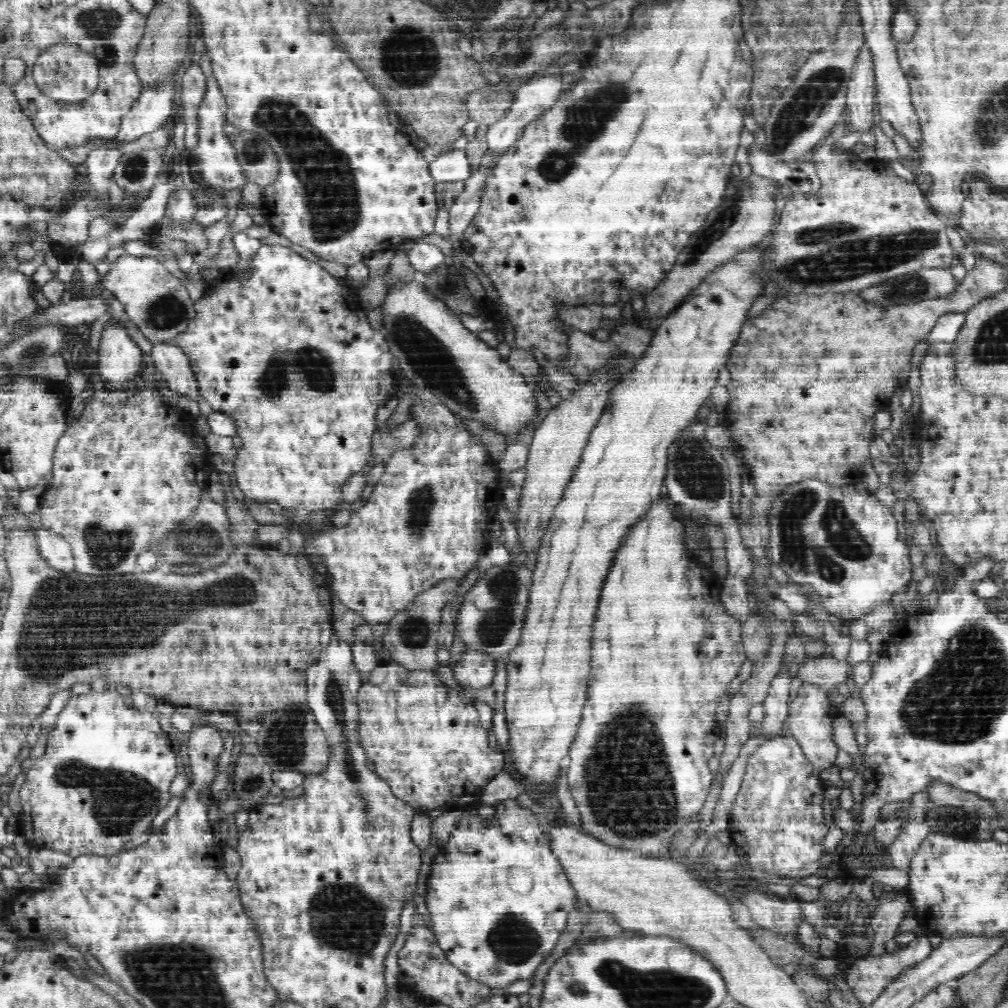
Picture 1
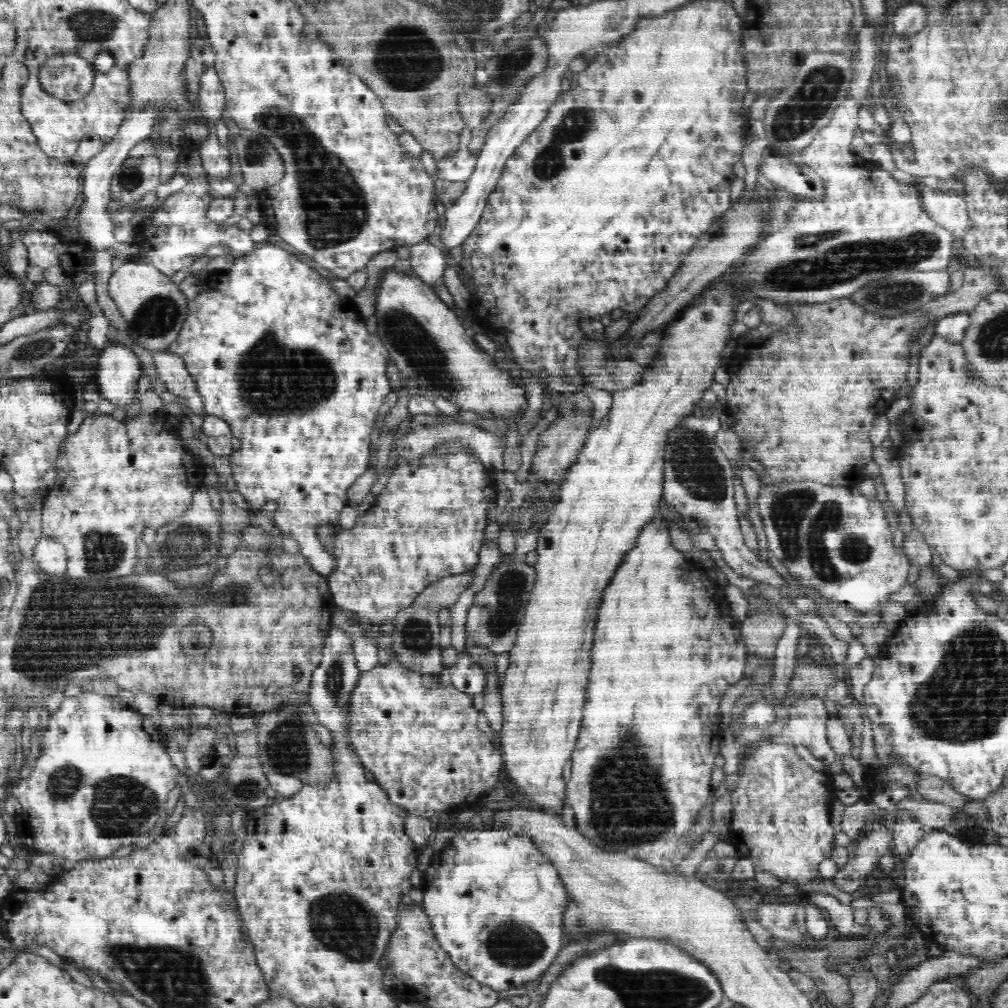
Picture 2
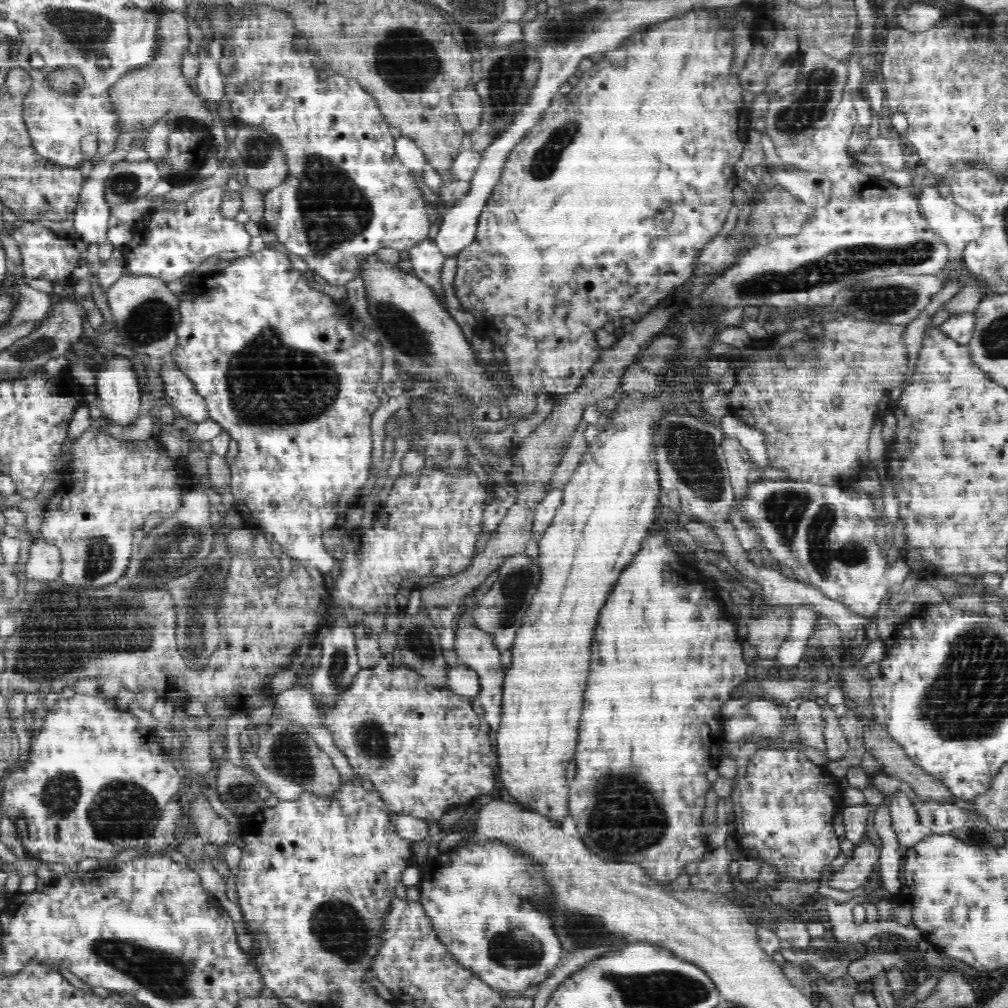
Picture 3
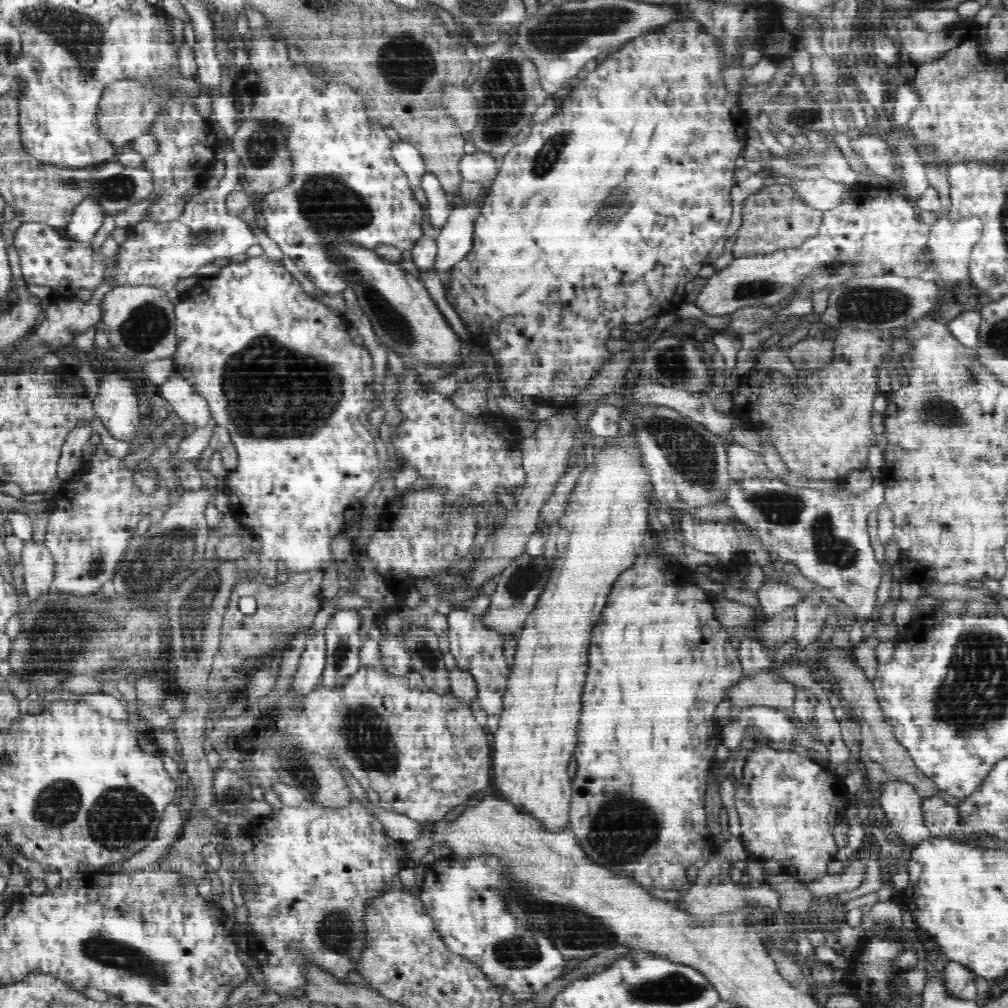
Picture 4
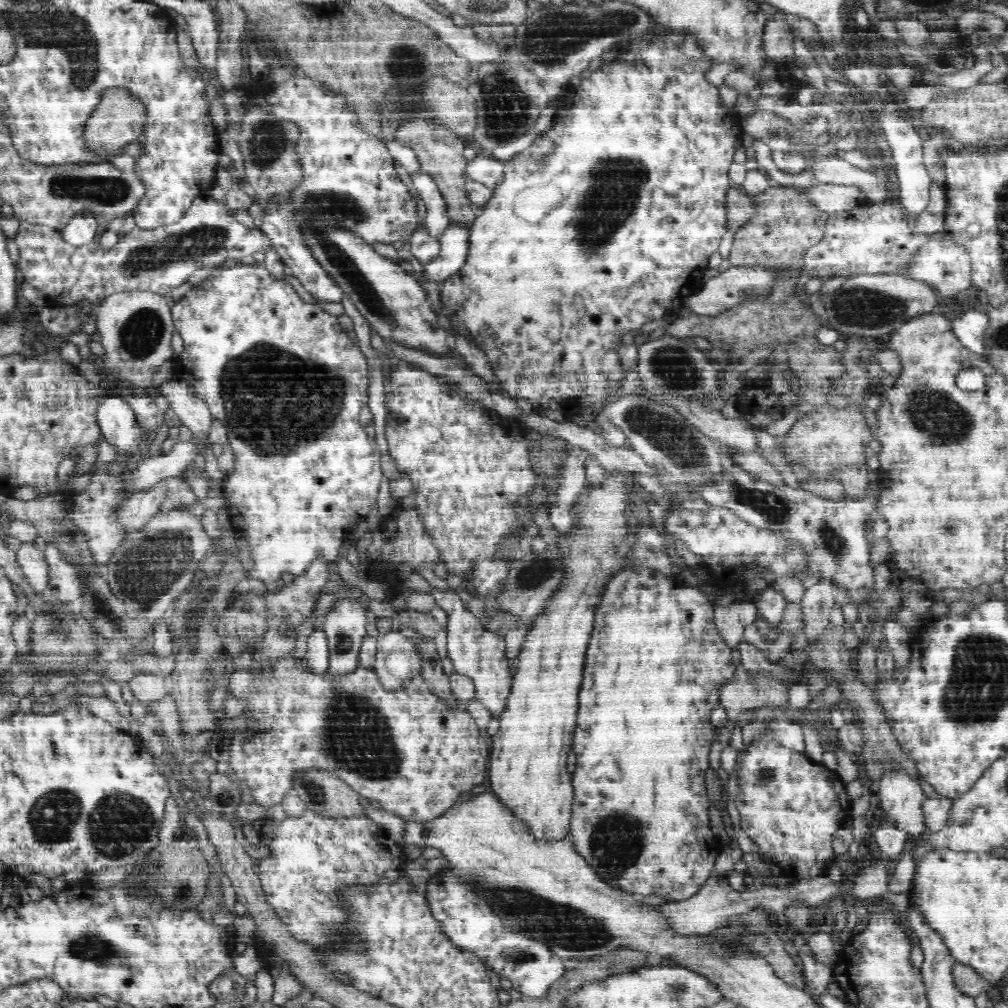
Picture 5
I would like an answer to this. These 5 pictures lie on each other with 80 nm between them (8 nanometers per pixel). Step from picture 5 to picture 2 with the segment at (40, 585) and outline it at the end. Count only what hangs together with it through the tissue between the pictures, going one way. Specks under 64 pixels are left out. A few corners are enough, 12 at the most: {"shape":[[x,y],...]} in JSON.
{"shape":[[42,536],[34,548],[34,564],[42,572],[64,575],[64,545]]}

